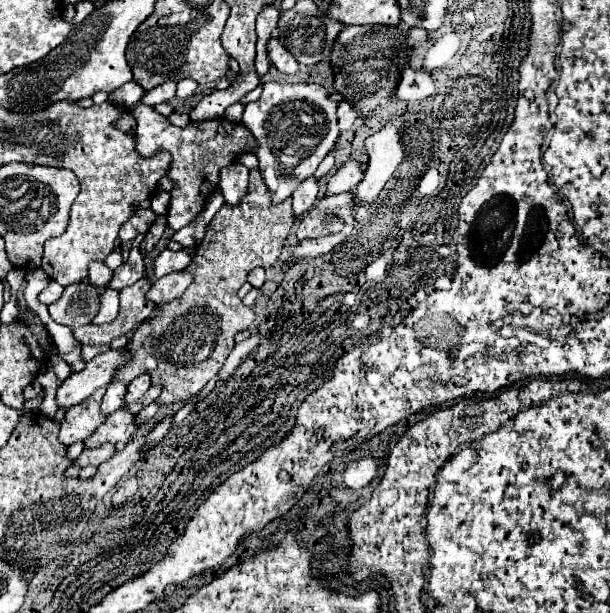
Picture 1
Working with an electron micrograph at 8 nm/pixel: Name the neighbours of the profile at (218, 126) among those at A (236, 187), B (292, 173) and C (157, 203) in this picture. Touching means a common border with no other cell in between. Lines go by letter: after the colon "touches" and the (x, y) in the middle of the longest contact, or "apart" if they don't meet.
A: touches (223, 170)
B: touches (252, 134)
C: touches (168, 202)

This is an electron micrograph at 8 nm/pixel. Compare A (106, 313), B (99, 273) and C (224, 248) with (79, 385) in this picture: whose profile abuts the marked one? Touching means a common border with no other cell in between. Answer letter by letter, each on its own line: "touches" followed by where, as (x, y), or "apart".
A: apart
B: apart
C: touches (127, 363)

